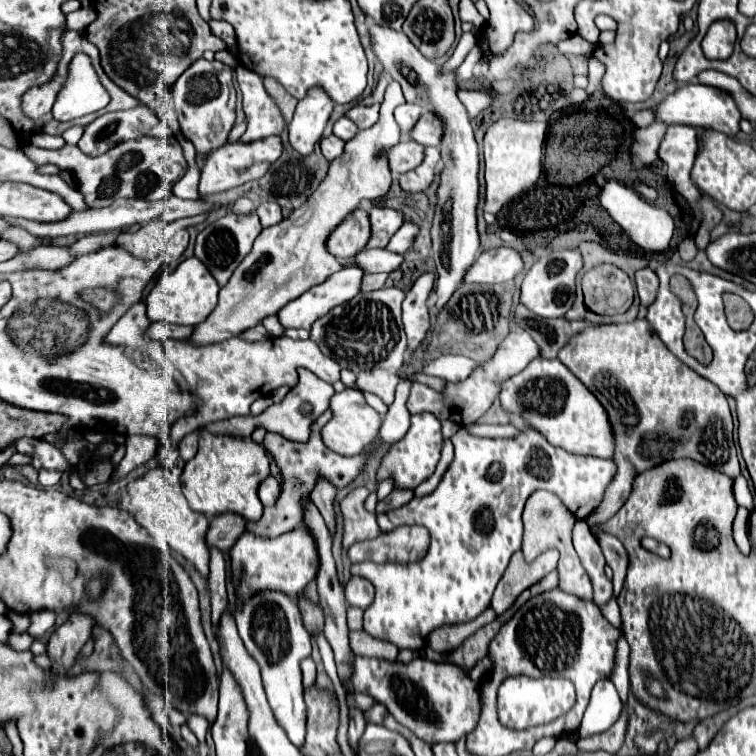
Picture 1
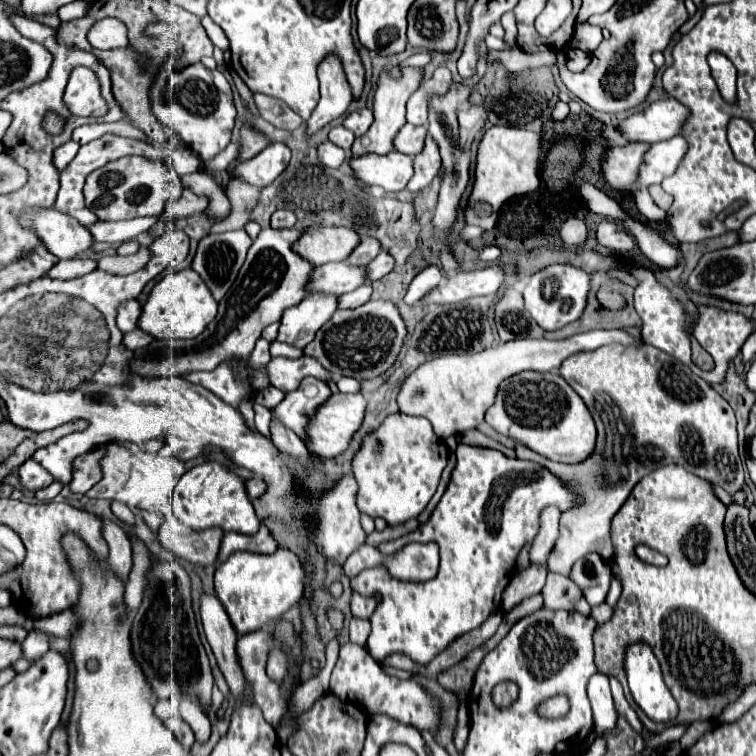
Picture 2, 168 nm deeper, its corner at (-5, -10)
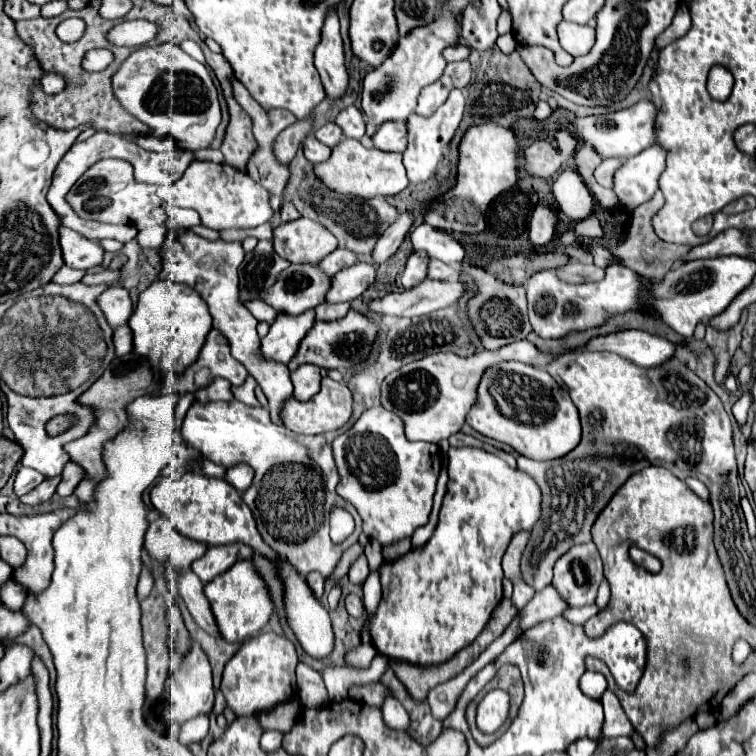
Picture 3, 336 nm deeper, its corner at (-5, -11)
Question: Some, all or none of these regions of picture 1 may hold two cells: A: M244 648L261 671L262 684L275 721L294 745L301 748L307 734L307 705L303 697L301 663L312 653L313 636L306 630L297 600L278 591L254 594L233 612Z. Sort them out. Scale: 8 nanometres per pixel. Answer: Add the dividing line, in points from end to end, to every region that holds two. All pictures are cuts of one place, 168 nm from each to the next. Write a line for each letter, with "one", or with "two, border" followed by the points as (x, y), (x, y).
A: one

